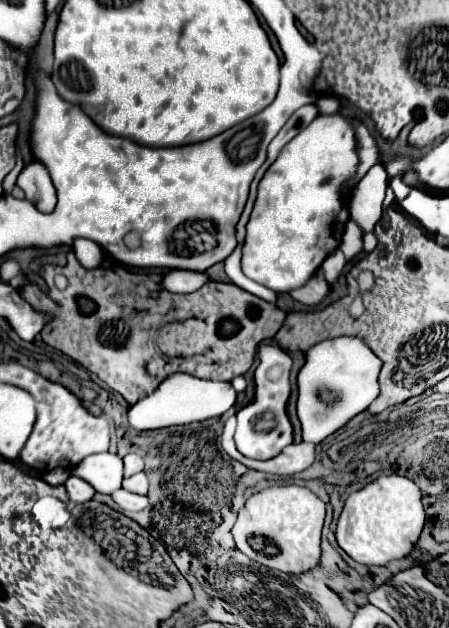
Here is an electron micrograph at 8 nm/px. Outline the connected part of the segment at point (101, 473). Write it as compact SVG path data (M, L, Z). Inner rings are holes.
M96 453L86 457L72 475L88 481L98 493L114 493L122 487L122 459L112 453Z

